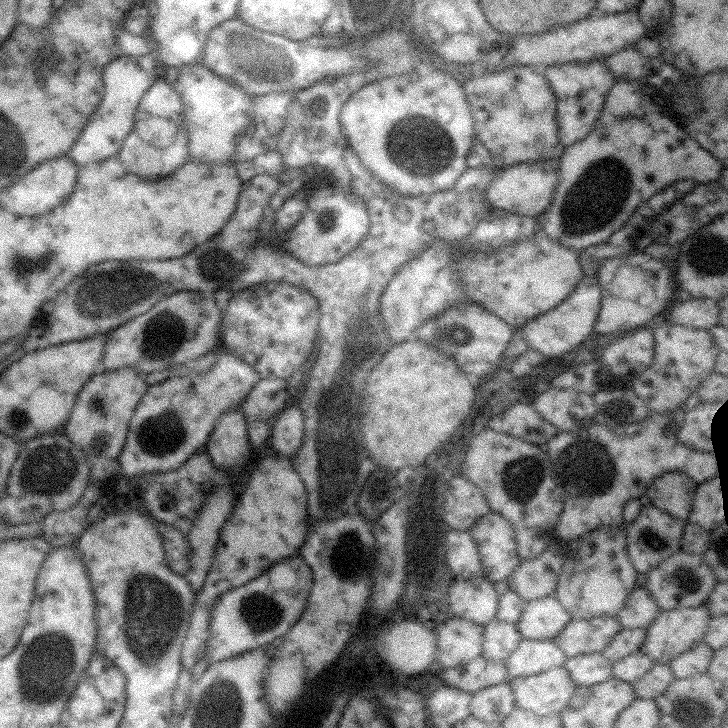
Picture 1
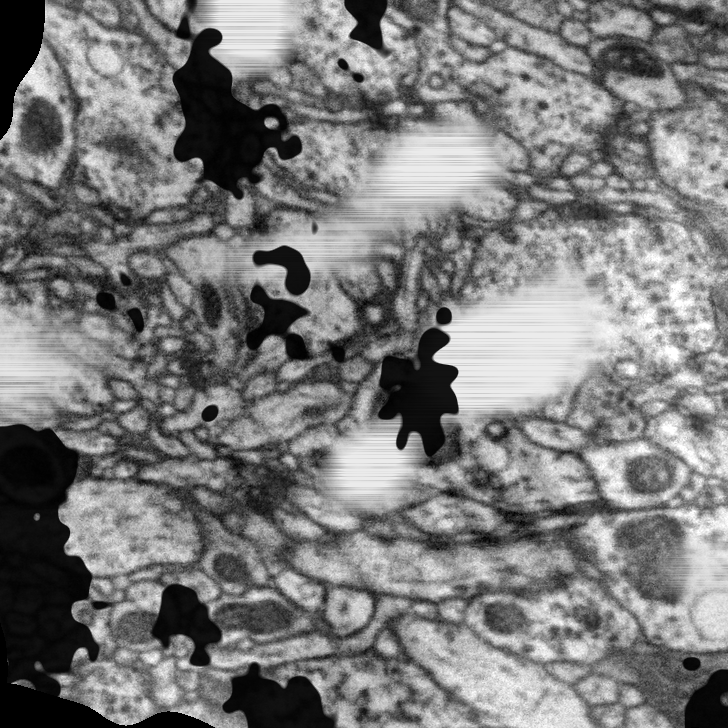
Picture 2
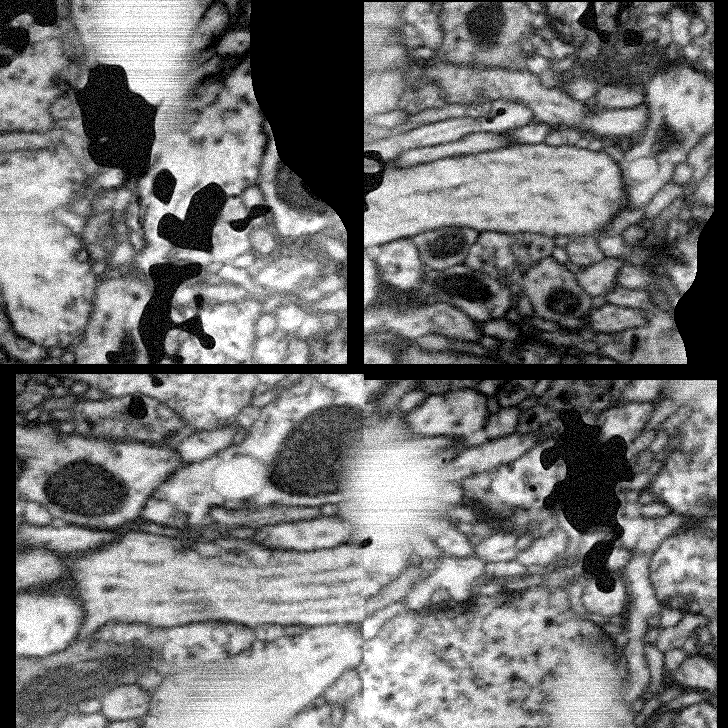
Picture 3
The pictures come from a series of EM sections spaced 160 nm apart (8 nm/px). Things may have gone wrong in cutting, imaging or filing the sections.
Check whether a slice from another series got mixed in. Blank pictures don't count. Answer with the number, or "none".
1

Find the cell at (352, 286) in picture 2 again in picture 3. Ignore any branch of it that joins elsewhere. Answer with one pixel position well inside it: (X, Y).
(697, 673)

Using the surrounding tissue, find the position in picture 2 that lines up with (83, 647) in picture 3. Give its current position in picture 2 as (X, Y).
(633, 631)

